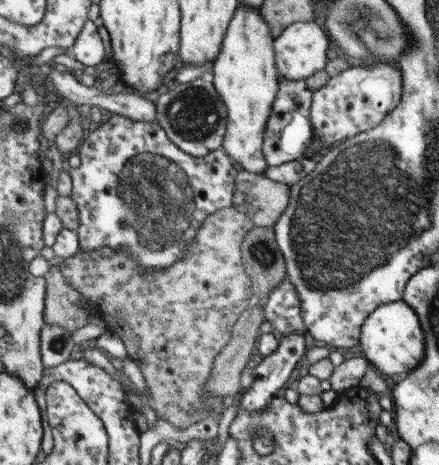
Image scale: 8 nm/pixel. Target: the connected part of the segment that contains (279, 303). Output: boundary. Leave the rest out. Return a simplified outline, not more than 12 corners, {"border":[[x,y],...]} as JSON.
{"border":[[289,274],[271,292],[267,321],[280,341],[305,332]]}

